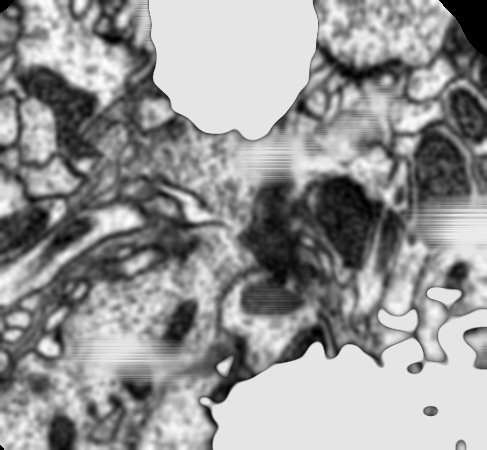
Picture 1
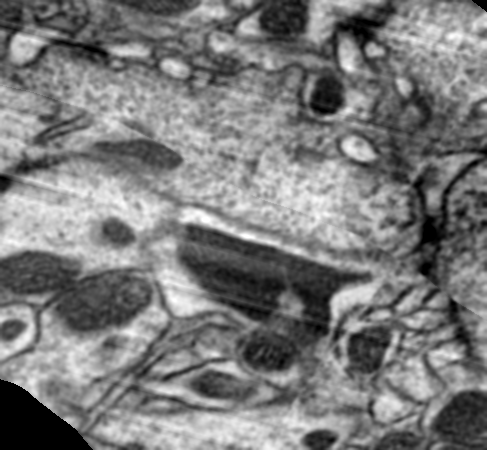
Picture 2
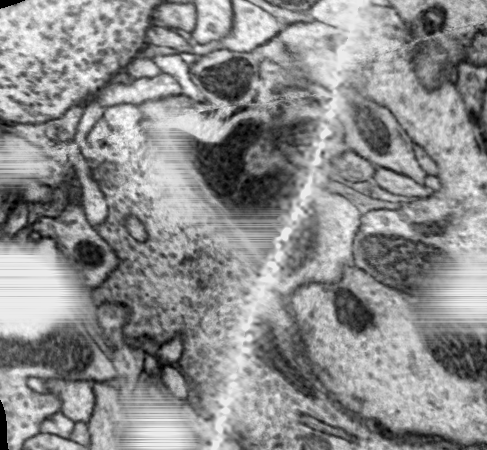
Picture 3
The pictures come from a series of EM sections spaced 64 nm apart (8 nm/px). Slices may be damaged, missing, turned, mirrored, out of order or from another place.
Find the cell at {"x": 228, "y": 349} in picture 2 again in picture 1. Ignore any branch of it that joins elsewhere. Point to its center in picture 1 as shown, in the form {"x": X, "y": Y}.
{"x": 348, "y": 299}

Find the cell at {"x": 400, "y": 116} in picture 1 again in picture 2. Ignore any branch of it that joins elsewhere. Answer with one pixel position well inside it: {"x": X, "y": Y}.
{"x": 389, "y": 406}

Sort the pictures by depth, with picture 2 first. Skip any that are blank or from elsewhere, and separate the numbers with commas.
2, 3, 1

